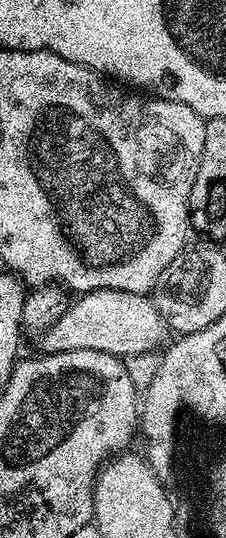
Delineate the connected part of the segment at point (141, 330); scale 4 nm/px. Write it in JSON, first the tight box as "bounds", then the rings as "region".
{"bounds":[38,289,169,359],"region":[[[94,289],[91,293],[76,296],[68,304],[65,315],[61,315],[61,319],[38,338],[40,350],[43,353],[64,353],[92,349],[124,359],[151,353],[155,348],[158,350],[169,336],[169,328],[159,313],[158,304],[151,299],[141,293],[116,289]]]}

